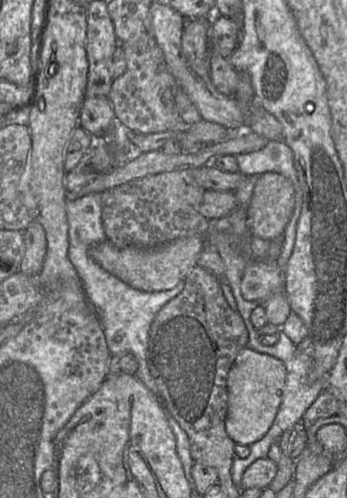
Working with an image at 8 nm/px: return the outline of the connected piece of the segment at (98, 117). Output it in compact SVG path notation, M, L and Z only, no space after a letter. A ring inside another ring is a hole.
M108 96L85 97L78 125L94 138L101 138L117 122Z

